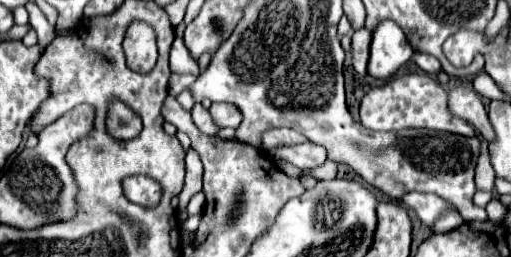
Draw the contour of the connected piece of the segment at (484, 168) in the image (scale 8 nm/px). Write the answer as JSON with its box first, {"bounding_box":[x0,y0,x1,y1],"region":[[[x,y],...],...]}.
{"bounding_box":[475,139,495,191],"region":[[[481,139],[481,155],[479,155],[479,161],[477,161],[477,169],[475,169],[475,183],[477,183],[477,189],[479,191],[491,191],[493,189],[493,179],[495,179],[495,171],[491,167],[491,161],[489,161],[489,155],[487,155],[487,147],[489,143],[485,139]]]}

